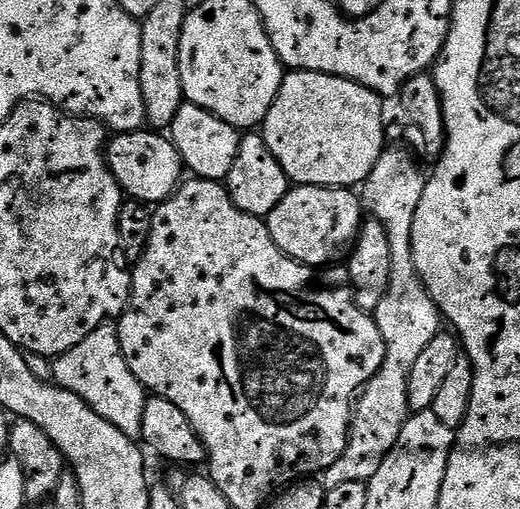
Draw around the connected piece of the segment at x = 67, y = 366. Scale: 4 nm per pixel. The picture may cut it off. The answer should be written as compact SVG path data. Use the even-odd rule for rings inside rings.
M112 322L104 323L102 327L95 329L95 333L83 337L83 341L75 345L75 349L56 356L52 363L51 379L56 386L78 395L99 417L113 423L115 429L122 431L129 439L140 440L147 392L135 373L127 369L117 329Z

